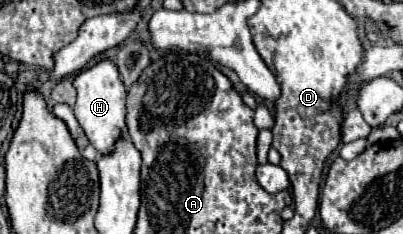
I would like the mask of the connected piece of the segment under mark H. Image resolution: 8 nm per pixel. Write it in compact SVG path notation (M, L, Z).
M102 59L96 65L92 65L90 69L80 71L74 77L74 87L78 91L78 99L74 105L74 115L78 119L78 123L82 125L86 137L90 139L90 143L98 149L98 153L110 153L114 141L126 131L126 87L120 79L118 67L112 59Z

